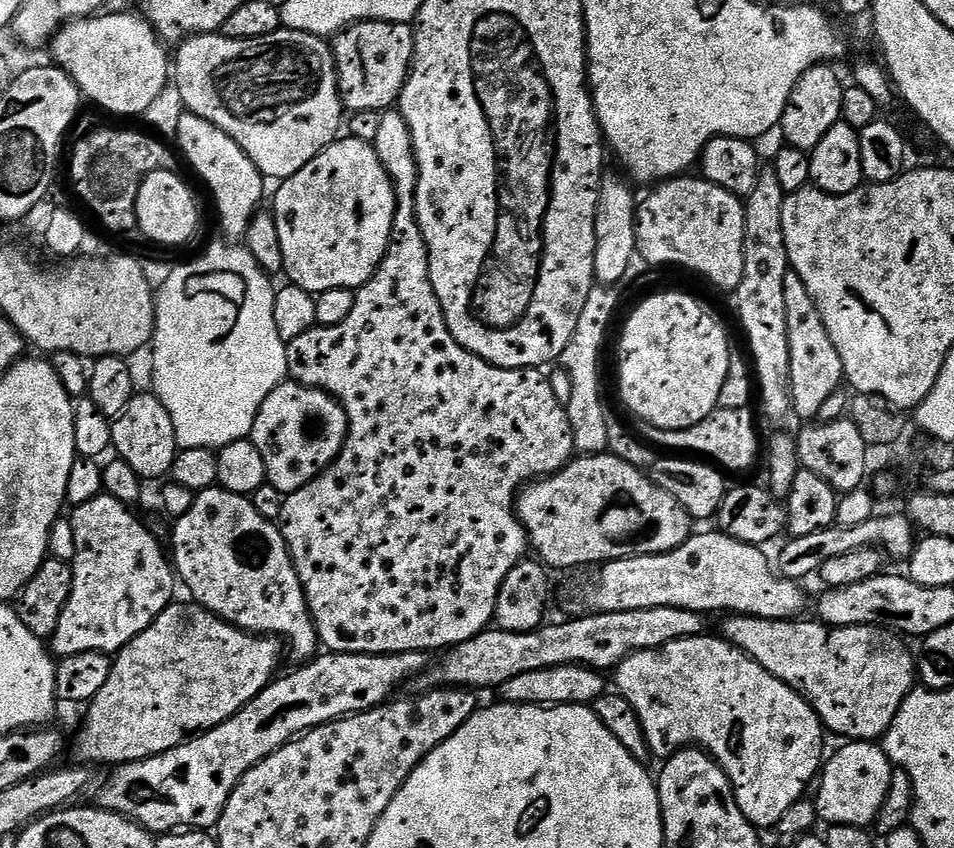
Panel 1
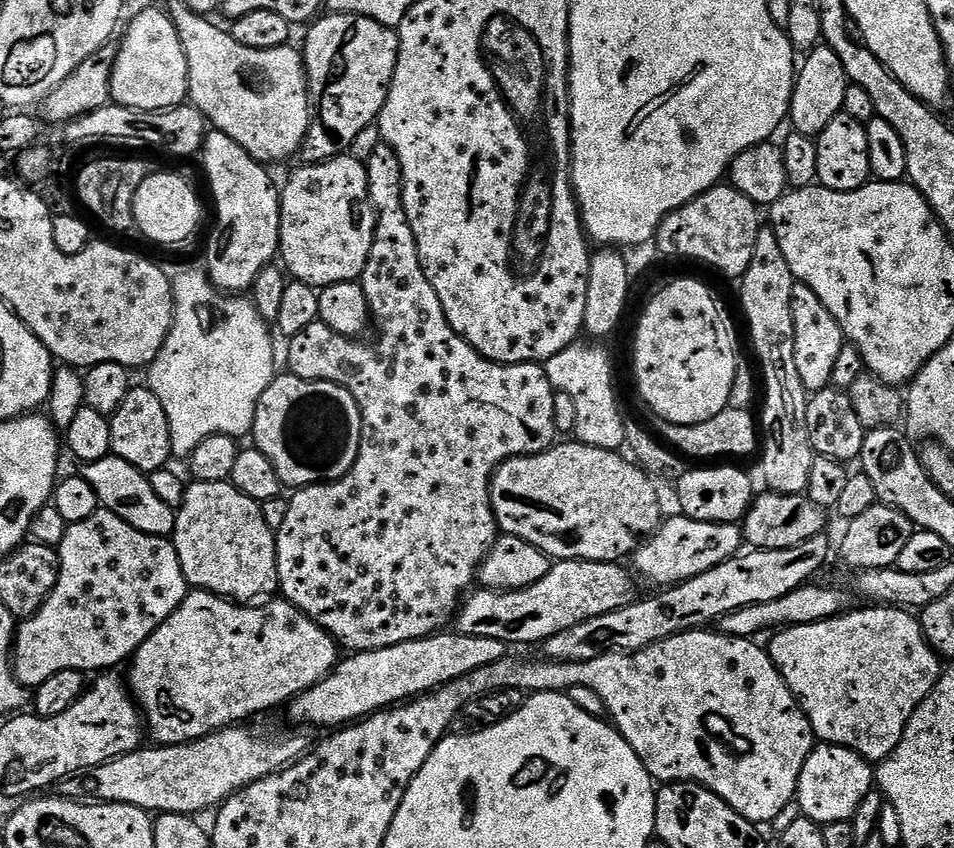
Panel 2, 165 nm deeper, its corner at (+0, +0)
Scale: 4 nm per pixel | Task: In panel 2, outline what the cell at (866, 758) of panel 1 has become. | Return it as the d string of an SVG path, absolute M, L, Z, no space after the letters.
M817 743L806 766L802 766L800 781L796 787L795 803L799 804L801 813L821 826L851 821L858 806L874 788L874 768L869 761L849 748L837 744Z

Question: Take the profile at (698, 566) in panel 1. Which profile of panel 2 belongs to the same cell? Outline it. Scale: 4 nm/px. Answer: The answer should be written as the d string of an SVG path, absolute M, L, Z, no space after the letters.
M561 560L553 563L546 578L534 582L534 586L513 592L473 591L458 609L458 630L478 638L498 638L509 646L543 645L554 634L562 634L562 630L610 614L637 599L637 581L624 566L602 560Z

